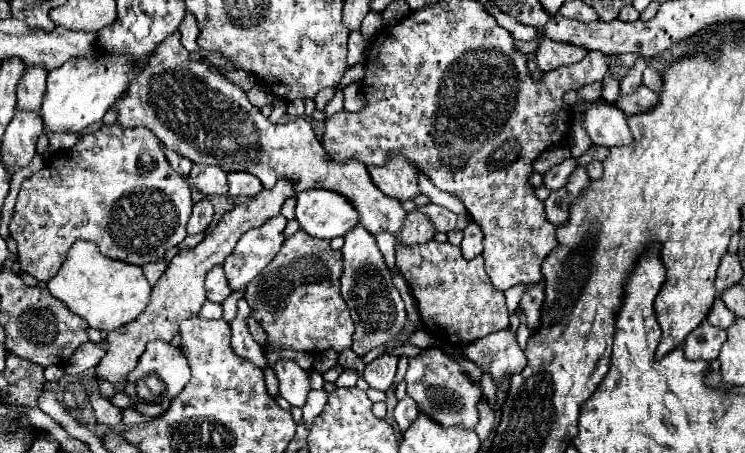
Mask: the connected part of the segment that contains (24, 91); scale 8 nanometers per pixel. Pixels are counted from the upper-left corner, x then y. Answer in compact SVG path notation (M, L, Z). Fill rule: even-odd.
M32 66L18 84L18 110L40 110L48 72L42 66Z

